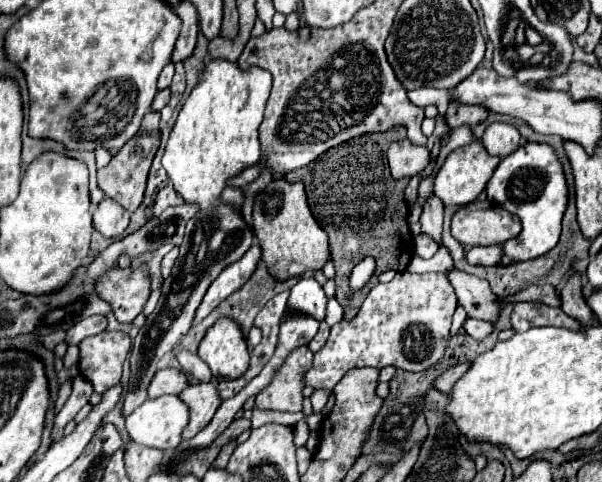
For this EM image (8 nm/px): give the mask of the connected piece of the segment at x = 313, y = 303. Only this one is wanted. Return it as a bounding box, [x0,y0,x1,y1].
[287,276,327,320]

